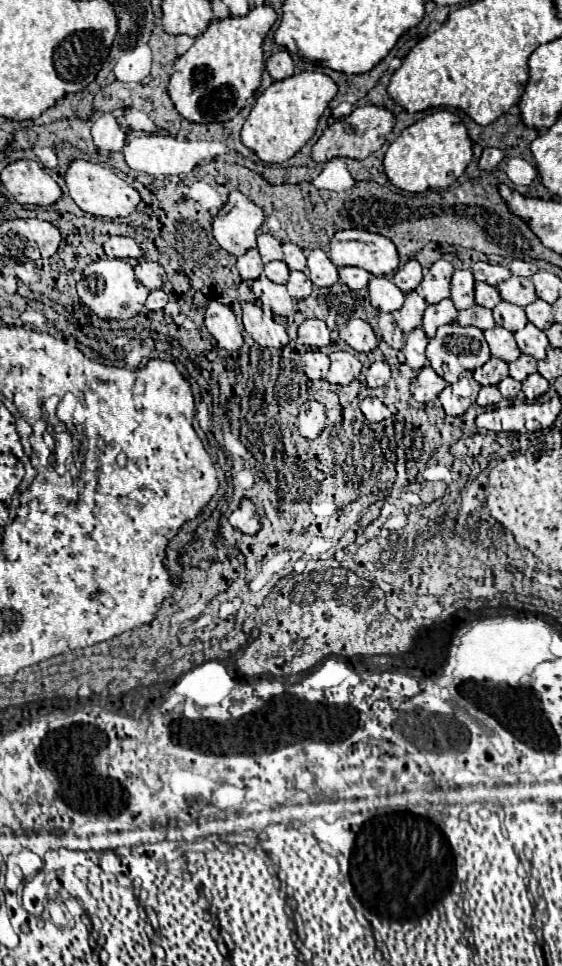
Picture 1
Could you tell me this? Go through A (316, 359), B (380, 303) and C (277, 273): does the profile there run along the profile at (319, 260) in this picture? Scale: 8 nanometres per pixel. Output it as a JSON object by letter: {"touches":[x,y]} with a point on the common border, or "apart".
{"A":"apart","B":"apart","C":"apart"}

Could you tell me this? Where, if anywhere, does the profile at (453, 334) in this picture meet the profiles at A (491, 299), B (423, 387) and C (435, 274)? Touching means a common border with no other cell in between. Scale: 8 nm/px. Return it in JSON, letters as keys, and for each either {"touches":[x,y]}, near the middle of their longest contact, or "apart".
{"A":"apart","B":{"touches":[438,374]},"C":"apart"}

